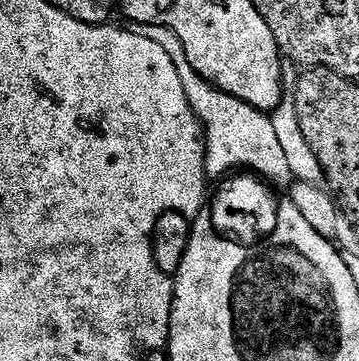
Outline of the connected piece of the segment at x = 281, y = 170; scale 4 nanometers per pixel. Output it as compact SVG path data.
M147 23L137 24L136 30L140 37L156 41L156 45L160 45L160 49L164 49L168 57L172 57L180 73L180 81L184 81L184 93L188 93L188 101L196 117L202 122L206 140L206 173L211 180L221 180L239 169L245 169L271 184L282 183L289 177L290 159L286 156L286 147L270 120L273 118L267 112L257 111L252 105L224 93L219 87L213 87L207 79L200 77L200 73L192 69L184 53L184 45L180 37L176 37L176 33L166 27Z

